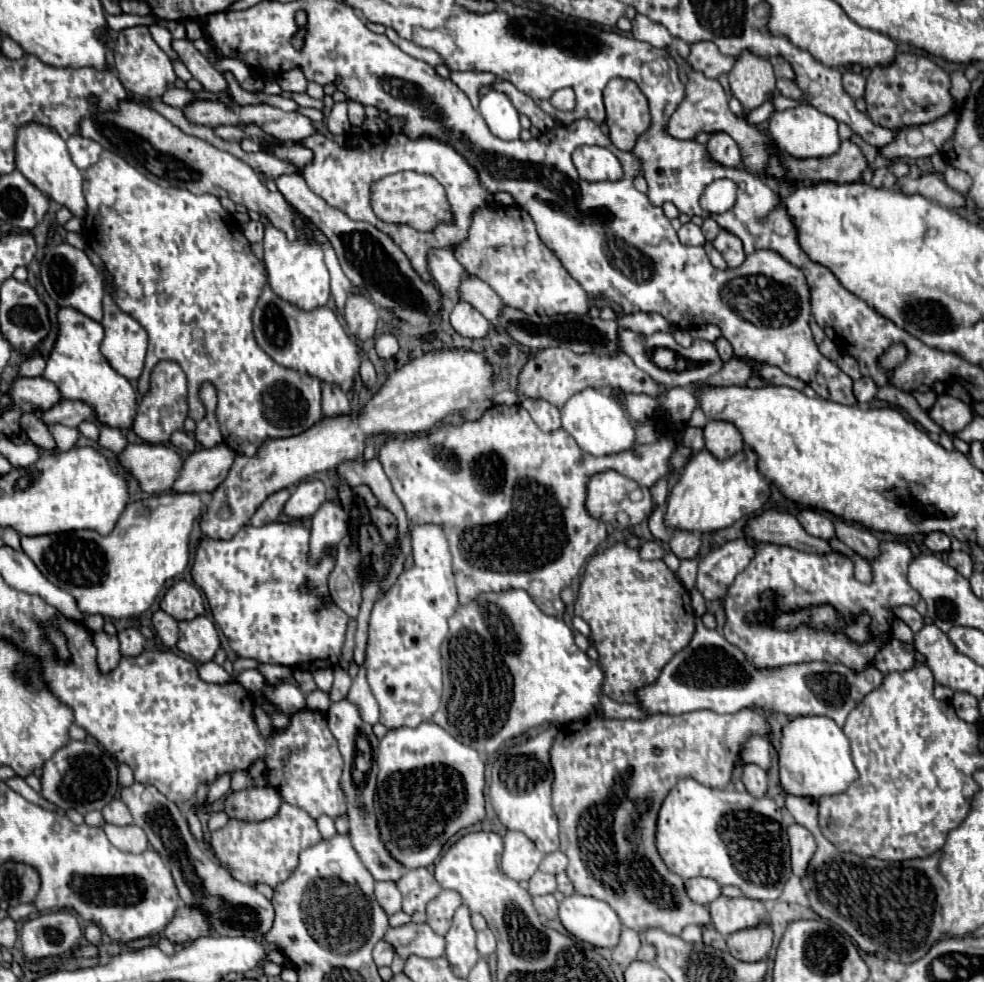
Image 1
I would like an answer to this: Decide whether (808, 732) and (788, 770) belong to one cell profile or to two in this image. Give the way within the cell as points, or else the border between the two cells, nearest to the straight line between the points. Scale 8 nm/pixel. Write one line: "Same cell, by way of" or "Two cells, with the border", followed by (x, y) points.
Same cell, by way of (795, 742)

